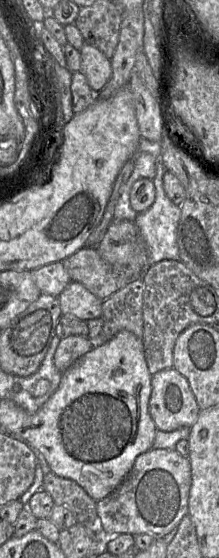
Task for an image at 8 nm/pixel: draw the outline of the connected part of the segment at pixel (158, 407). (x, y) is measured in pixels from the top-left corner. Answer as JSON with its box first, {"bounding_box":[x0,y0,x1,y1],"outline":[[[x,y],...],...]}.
{"bounding_box":[149,367,200,430],"outline":[[[173,367],[152,375],[149,413],[157,430],[190,428],[200,410],[188,381]]]}

